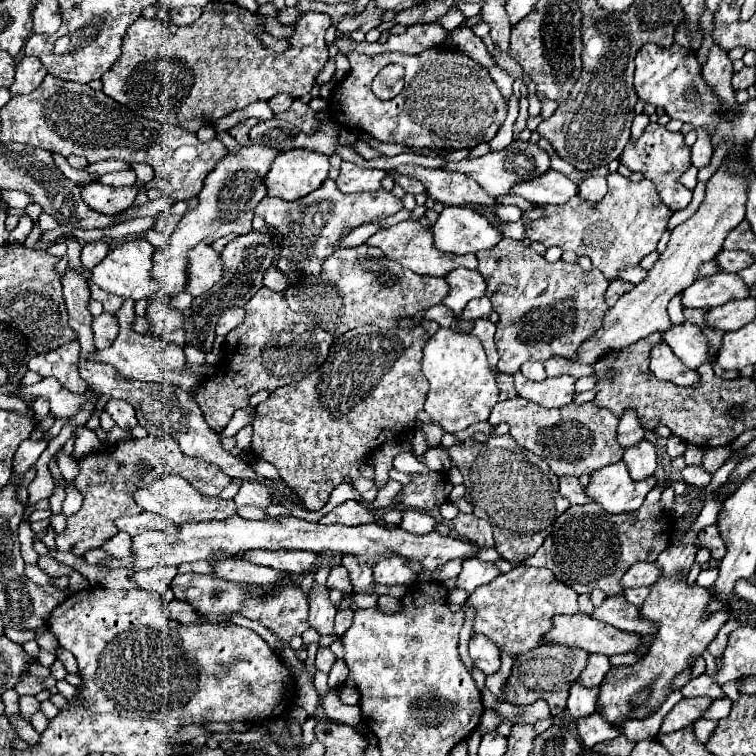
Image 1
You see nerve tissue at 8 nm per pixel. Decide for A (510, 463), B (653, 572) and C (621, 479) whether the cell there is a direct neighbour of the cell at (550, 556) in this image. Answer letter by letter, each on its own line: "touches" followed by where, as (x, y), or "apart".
A: touches (547, 535)
B: touches (630, 568)
C: touches (626, 510)

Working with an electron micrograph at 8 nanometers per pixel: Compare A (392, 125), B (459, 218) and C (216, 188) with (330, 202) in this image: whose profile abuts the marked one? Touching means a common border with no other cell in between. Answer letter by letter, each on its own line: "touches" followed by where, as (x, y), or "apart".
A: apart
B: apart
C: touches (258, 203)

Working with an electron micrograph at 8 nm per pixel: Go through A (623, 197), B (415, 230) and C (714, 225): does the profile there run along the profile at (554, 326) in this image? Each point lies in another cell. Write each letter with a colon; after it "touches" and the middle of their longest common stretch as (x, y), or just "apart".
A: touches (602, 274)
B: touches (477, 261)
C: touches (589, 335)

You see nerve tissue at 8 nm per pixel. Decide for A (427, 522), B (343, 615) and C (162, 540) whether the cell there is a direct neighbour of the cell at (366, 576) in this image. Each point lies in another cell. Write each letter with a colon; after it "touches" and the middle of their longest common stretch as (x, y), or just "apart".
A: apart
B: apart
C: touches (357, 558)

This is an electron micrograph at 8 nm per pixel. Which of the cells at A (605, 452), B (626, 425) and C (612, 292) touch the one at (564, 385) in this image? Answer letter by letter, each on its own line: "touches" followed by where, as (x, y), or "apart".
A: touches (542, 405)
B: apart
C: apart

